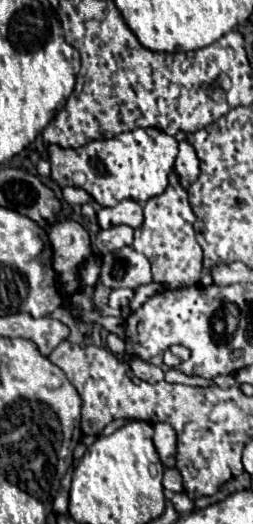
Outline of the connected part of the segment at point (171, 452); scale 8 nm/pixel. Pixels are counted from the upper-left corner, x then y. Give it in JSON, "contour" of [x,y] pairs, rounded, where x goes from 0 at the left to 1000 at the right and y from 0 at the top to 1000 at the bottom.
{"contour":[[[609,807],[609,849],[632,868],[632,880],[648,891],[688,891],[696,887],[696,826],[664,807]]]}

